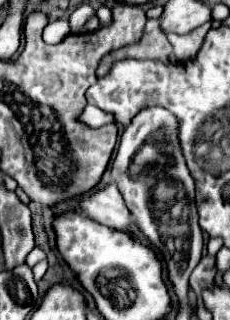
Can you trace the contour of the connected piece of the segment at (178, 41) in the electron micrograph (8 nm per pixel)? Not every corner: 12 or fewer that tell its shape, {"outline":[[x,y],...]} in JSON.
{"outline":[[205,23],[186,35],[167,34],[178,61],[197,55],[211,28]]}

